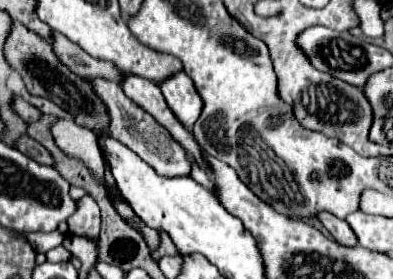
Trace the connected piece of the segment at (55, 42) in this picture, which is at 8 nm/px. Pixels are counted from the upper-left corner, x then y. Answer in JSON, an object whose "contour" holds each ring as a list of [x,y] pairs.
{"contour":[[[52,31],[52,49],[54,49],[56,57],[62,59],[62,63],[82,79],[86,79],[86,77],[106,77],[108,81],[116,81],[116,83],[120,83],[120,79],[122,79],[122,73],[116,69],[114,63],[94,59],[92,55],[82,51],[76,43],[66,39],[58,31]]]}

